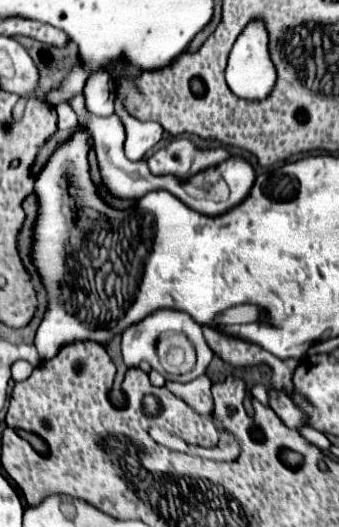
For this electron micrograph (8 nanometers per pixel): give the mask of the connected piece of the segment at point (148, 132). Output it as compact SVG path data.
M116 97L114 111L123 120L127 140L124 142L124 153L129 160L139 160L145 156L149 148L153 148L163 134L163 128L157 122L139 122L137 118L129 116L122 101Z

